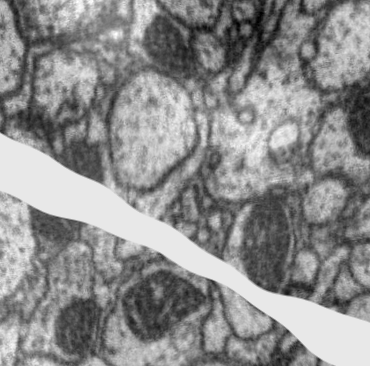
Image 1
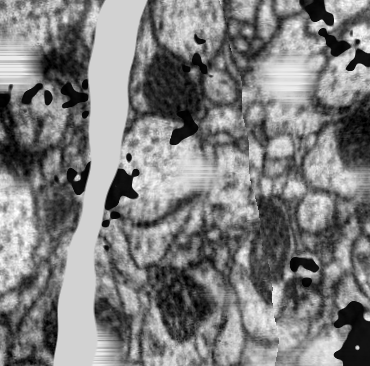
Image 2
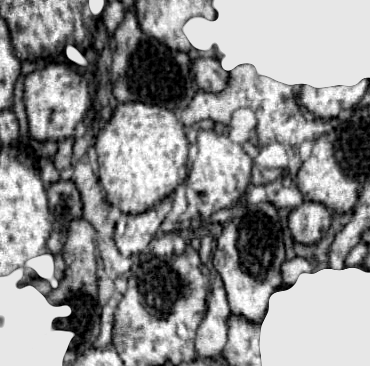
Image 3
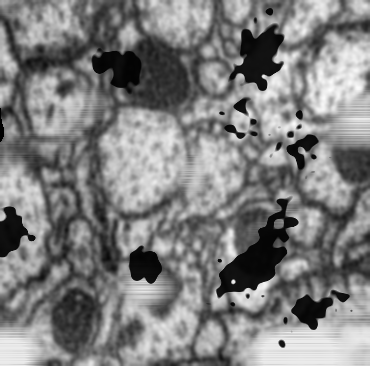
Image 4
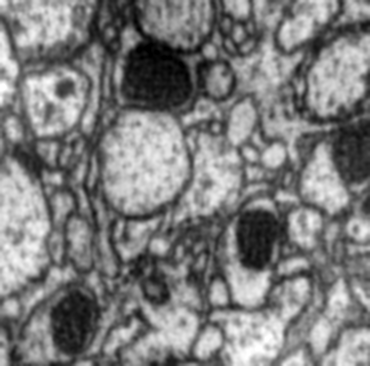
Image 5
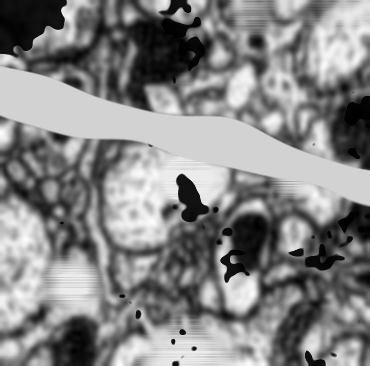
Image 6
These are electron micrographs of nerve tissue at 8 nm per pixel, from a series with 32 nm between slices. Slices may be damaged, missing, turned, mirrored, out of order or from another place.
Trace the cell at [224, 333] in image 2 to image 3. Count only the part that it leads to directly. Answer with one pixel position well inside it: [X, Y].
[213, 333]

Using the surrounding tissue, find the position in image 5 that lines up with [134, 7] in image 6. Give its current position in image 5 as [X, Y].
[136, 32]

